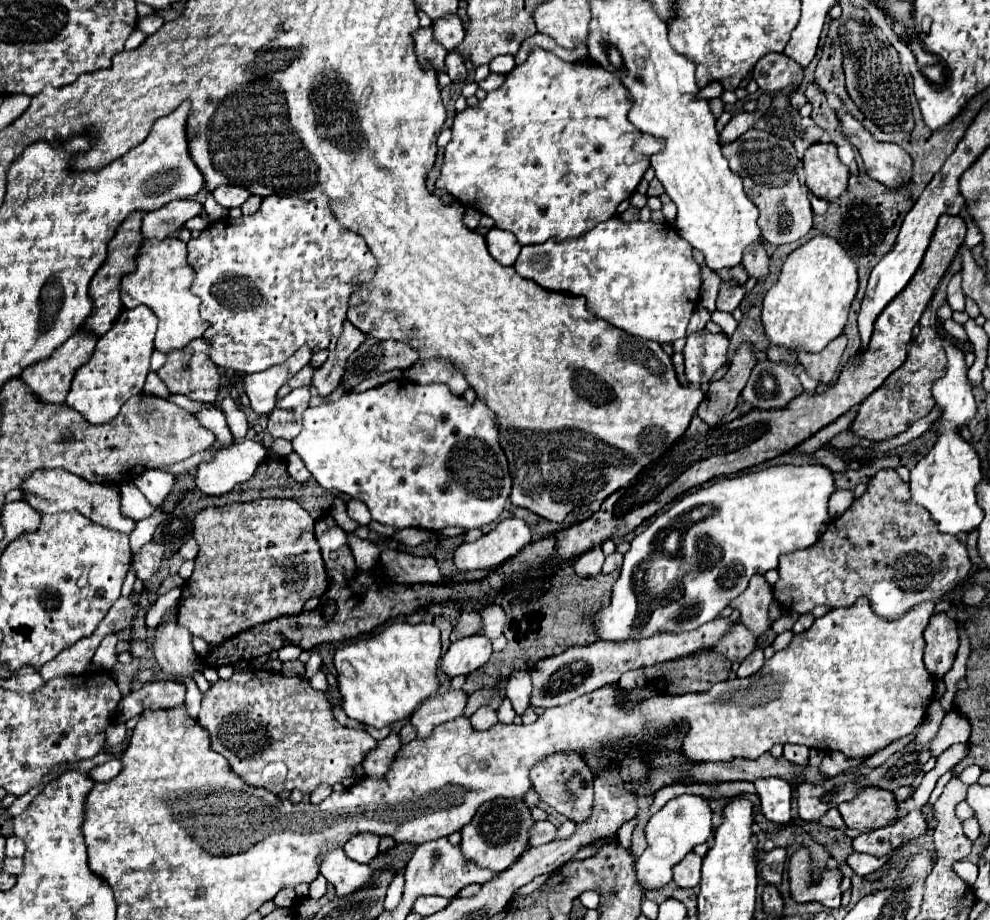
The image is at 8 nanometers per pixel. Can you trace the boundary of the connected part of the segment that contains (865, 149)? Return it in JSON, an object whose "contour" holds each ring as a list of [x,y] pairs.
{"contour":[[[838,112],[844,136],[854,144],[864,160],[866,174],[886,188],[900,188],[912,178],[912,158],[896,144],[878,142],[866,132],[866,128],[846,112]]]}

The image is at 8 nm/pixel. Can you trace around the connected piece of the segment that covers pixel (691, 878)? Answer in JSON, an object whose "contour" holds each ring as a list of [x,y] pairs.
{"contour":[[[694,852],[686,854],[686,858],[674,866],[674,882],[680,888],[694,888],[700,884],[700,868],[702,868],[702,858],[696,856]]]}

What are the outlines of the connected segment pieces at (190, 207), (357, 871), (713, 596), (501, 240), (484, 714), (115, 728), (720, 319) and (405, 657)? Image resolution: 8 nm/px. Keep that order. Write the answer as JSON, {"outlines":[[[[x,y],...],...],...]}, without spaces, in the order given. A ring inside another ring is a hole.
{"outlines":[[[[174,200],[160,210],[146,212],[142,216],[142,236],[144,240],[162,240],[180,230],[190,218],[202,212],[202,204],[196,200]]],[[[342,848],[326,854],[320,872],[336,888],[338,896],[358,892],[358,888],[364,888],[370,880],[374,880],[374,870],[366,864],[346,858]]],[[[820,464],[802,466],[774,466],[760,472],[724,478],[710,488],[700,488],[680,498],[672,508],[658,514],[656,520],[640,532],[630,550],[624,554],[622,574],[614,584],[612,602],[598,610],[594,616],[594,628],[600,640],[642,640],[658,632],[686,632],[714,620],[730,600],[742,594],[748,580],[754,574],[766,574],[778,568],[778,560],[784,554],[812,546],[822,532],[826,532],[828,498],[836,490],[834,474]],[[700,506],[712,506],[712,514],[702,520],[692,520],[688,514]],[[670,532],[680,532],[680,546],[674,554],[664,552],[662,542]]],[[[492,228],[486,234],[486,244],[488,244],[488,252],[492,254],[492,258],[504,266],[512,266],[522,248],[514,234],[500,230],[500,228]]],[[[482,706],[482,708],[476,710],[476,714],[470,718],[470,722],[476,730],[488,730],[498,722],[498,718],[496,718],[496,712],[492,708]]],[[[116,722],[116,724],[112,724],[108,728],[108,746],[110,748],[118,746],[120,742],[124,742],[124,738],[126,738],[126,726],[124,726],[124,722]]],[[[716,310],[716,312],[712,314],[712,320],[722,328],[722,332],[724,332],[726,336],[732,336],[734,330],[736,330],[736,326],[738,326],[738,322],[734,320],[732,314],[728,314],[728,312],[720,312],[720,310]]],[[[396,622],[380,634],[352,642],[334,654],[344,712],[368,726],[384,728],[410,716],[422,700],[438,690],[440,630],[434,624]]]]}

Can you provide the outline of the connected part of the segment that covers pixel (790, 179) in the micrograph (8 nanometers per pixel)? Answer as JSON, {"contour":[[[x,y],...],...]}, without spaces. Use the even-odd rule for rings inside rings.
{"contour":[[[750,128],[732,144],[724,144],[722,152],[730,162],[730,170],[740,174],[746,194],[760,210],[758,226],[766,242],[782,246],[788,242],[796,242],[810,232],[814,216],[810,206],[810,194],[806,184],[802,182],[802,160],[796,156],[796,150],[790,140]]]}

